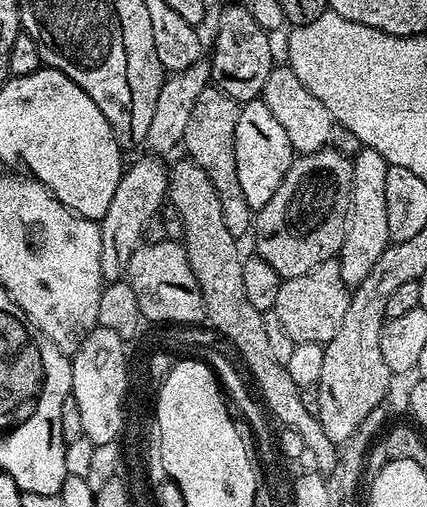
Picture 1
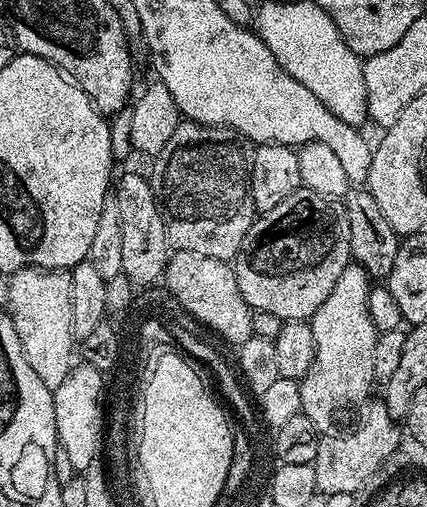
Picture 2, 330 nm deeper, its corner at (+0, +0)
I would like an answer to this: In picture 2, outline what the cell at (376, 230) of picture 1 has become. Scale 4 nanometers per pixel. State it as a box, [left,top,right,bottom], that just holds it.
[299,262,377,434]

